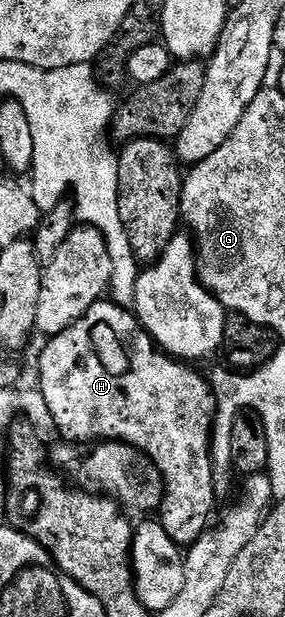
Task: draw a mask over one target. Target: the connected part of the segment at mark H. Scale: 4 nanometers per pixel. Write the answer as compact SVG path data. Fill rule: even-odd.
M112 300L97 302L78 322L71 324L71 328L67 328L61 334L52 335L46 342L49 343L46 344L45 351L41 354L41 386L39 386L39 392L51 412L56 433L61 433L65 437L62 439L69 444L82 444L81 442L97 444L102 440L112 440L115 442L125 442L142 455L145 453L154 462L152 465L155 467L156 473L160 477L161 474L165 477L165 495L161 498L161 515L159 515L161 527L165 529L167 536L171 536L171 540L176 546L188 548L195 540L199 540L199 536L210 525L211 519L209 519L209 513L212 512L213 504L215 504L210 445L217 404L213 399L213 393L210 390L210 383L207 381L206 375L196 374L192 370L194 368L192 365L186 364L184 361L178 360L175 357L170 357L169 354L158 348L152 336L144 329L134 311L119 306Z

